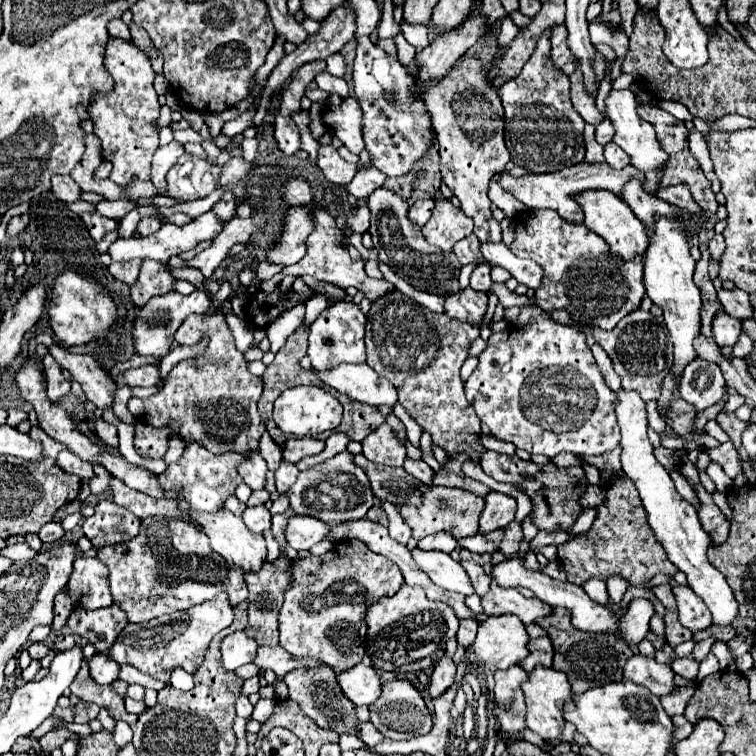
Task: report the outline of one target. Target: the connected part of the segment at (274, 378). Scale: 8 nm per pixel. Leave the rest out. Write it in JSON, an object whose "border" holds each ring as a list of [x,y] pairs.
{"border":[[[302,323],[302,325],[288,337],[286,345],[276,353],[276,359],[266,367],[266,371],[264,371],[264,375],[262,375],[262,379],[264,379],[264,393],[262,393],[262,397],[260,397],[258,409],[260,409],[260,415],[262,415],[264,423],[266,423],[268,433],[270,433],[270,435],[274,437],[274,441],[278,441],[280,445],[288,439],[288,435],[286,435],[284,431],[280,431],[280,427],[272,421],[272,405],[274,405],[276,397],[278,397],[282,391],[286,391],[288,387],[294,387],[294,385],[320,385],[320,383],[322,383],[316,373],[302,369],[300,363],[298,363],[298,359],[306,355],[306,349],[308,349],[308,327]]]}

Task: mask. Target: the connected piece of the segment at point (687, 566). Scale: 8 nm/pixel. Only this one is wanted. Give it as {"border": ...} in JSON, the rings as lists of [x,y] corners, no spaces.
{"border":[[[616,391],[618,395],[618,407],[616,407],[616,415],[618,415],[618,425],[622,431],[622,439],[620,439],[620,447],[622,447],[622,471],[628,479],[632,479],[632,483],[636,485],[640,499],[644,503],[644,509],[648,513],[648,523],[656,535],[656,539],[662,543],[662,547],[666,549],[670,561],[688,577],[688,585],[692,587],[692,591],[702,597],[702,601],[706,603],[706,607],[712,613],[712,625],[732,625],[734,619],[738,617],[738,603],[734,599],[732,589],[728,587],[724,575],[714,569],[706,557],[706,549],[712,543],[710,537],[704,533],[696,509],[684,501],[676,487],[674,481],[670,479],[670,475],[666,473],[666,469],[658,463],[658,459],[654,457],[654,447],[646,435],[648,429],[648,419],[646,419],[646,409],[644,409],[644,401],[640,399],[640,395],[636,391]]]}

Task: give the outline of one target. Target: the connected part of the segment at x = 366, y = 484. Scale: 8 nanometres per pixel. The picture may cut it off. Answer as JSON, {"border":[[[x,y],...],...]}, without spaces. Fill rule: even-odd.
{"border":[[[342,451],[324,463],[318,463],[306,471],[300,471],[296,483],[286,493],[290,507],[296,515],[316,517],[328,525],[340,525],[344,521],[358,521],[372,507],[372,487],[362,467],[354,463],[350,451]]]}

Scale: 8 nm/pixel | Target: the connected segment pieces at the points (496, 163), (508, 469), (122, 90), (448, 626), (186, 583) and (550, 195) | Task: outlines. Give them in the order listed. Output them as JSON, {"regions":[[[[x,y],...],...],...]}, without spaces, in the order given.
{"regions":[[[[474,57],[458,61],[436,85],[426,85],[424,103],[432,115],[436,143],[440,147],[440,171],[444,183],[458,197],[462,211],[474,219],[474,233],[480,241],[502,241],[500,223],[492,217],[488,183],[510,161],[504,145],[504,111],[496,89],[488,85],[482,63]]],[[[494,451],[482,453],[480,467],[484,469],[486,475],[494,477],[496,481],[514,485],[518,491],[528,495],[528,499],[532,503],[530,519],[540,531],[548,531],[548,533],[568,531],[582,513],[580,497],[588,487],[582,467],[562,469],[562,467],[556,467],[554,463],[540,467],[540,465],[536,465],[532,461],[524,461],[516,455],[500,455],[500,453],[494,453]]],[[[110,37],[106,47],[106,69],[114,77],[112,93],[98,97],[90,105],[90,117],[94,121],[94,133],[102,141],[102,157],[112,161],[112,181],[126,187],[136,175],[140,181],[150,181],[150,161],[158,149],[158,131],[154,129],[160,103],[154,91],[154,71],[146,53],[136,49],[134,43],[126,43]]],[[[402,585],[392,597],[382,597],[366,617],[368,641],[366,653],[372,657],[374,667],[380,671],[420,671],[434,667],[446,651],[446,641],[458,631],[458,619],[450,605],[430,601],[420,587]]],[[[148,517],[140,523],[140,533],[122,545],[98,547],[98,559],[110,571],[110,591],[114,603],[128,615],[130,623],[144,623],[164,613],[188,609],[210,601],[220,591],[228,591],[232,605],[246,601],[248,589],[244,571],[228,565],[208,545],[208,537],[184,521],[168,517]]],[[[576,163],[568,169],[562,171],[554,171],[554,173],[540,173],[540,175],[524,175],[524,177],[512,177],[510,173],[504,173],[500,177],[500,185],[510,191],[518,201],[522,201],[528,209],[556,209],[558,215],[568,221],[568,223],[584,223],[584,213],[576,201],[576,195],[580,195],[582,191],[590,191],[590,189],[606,189],[612,191],[614,195],[622,197],[624,185],[630,179],[638,179],[640,183],[644,183],[644,173],[640,169],[636,169],[634,165],[626,165],[624,169],[612,169],[608,163]]]]}

